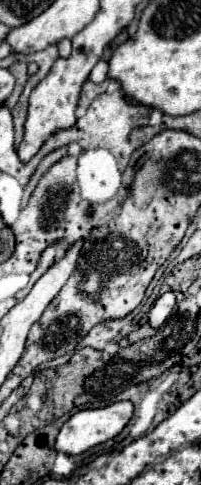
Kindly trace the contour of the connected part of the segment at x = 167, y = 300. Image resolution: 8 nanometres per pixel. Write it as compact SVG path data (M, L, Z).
M165 292L149 310L149 324L153 328L159 328L169 318L173 306L175 306L175 292Z

